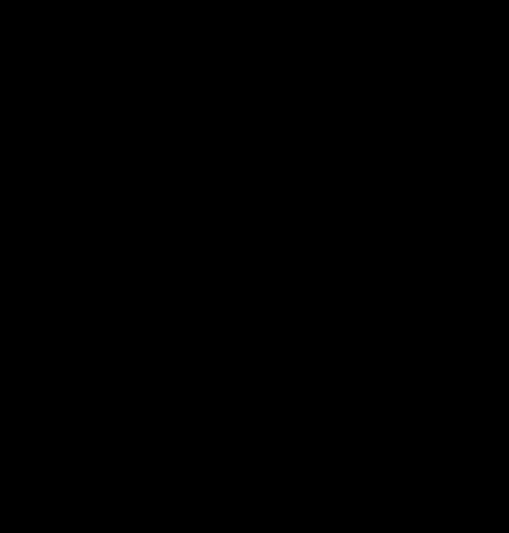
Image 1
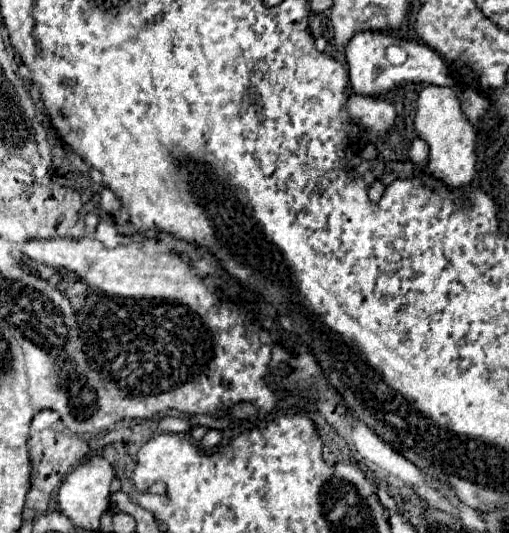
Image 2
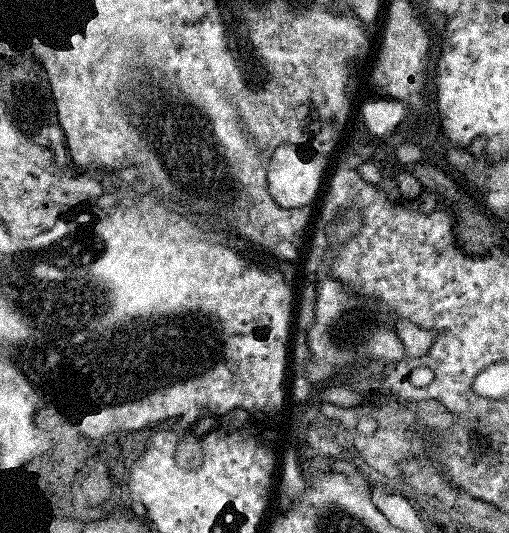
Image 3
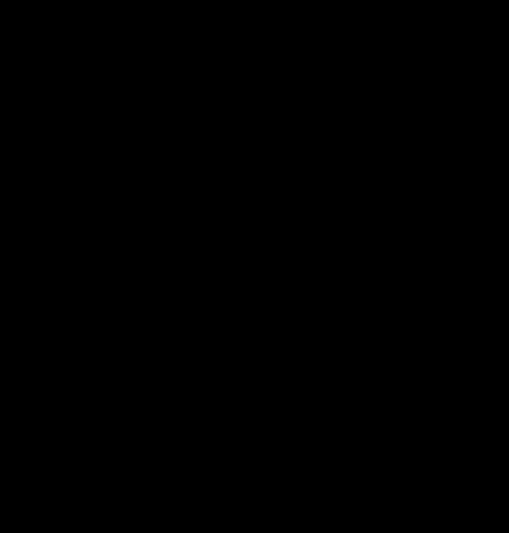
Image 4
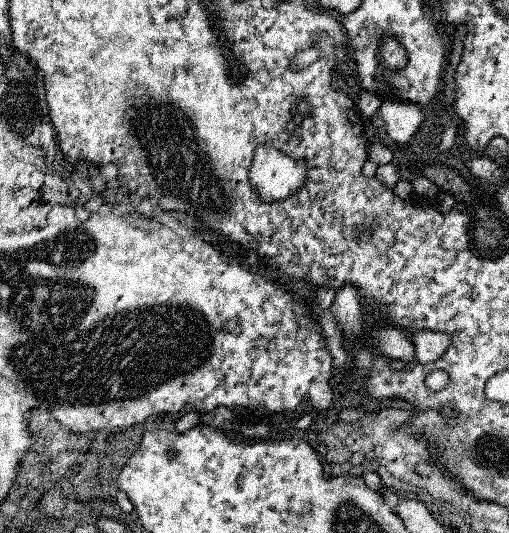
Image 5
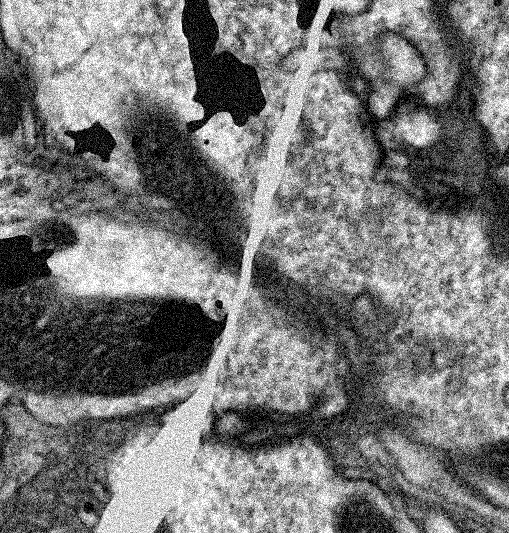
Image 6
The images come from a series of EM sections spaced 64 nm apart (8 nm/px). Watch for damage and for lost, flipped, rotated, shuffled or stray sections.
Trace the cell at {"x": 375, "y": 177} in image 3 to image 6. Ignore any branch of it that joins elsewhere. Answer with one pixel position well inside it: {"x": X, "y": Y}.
{"x": 400, "y": 177}

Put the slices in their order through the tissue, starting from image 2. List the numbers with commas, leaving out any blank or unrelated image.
2, 6, 5, 3

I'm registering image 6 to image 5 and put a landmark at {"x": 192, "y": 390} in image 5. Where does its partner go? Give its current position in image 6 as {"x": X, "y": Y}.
{"x": 185, "y": 388}

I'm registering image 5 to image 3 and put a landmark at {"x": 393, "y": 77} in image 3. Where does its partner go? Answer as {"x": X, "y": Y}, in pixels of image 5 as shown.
{"x": 414, "y": 82}

